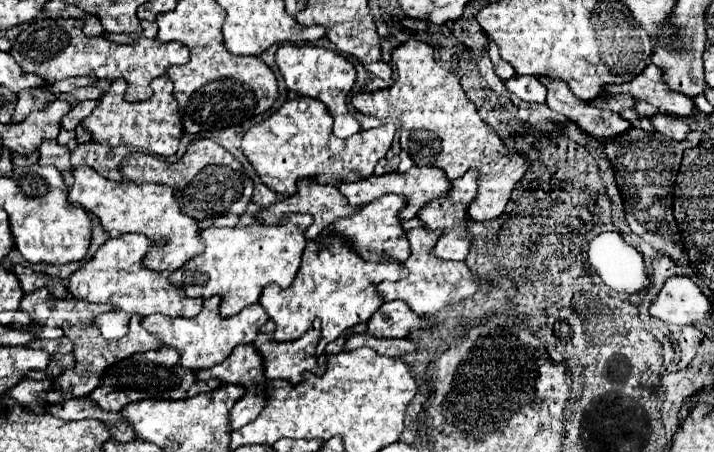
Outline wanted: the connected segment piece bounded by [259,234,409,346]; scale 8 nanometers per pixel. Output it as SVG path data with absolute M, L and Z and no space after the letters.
M335 234L335 238L327 238L327 242L313 238L307 242L303 262L293 284L287 290L267 284L259 302L269 318L277 324L273 334L277 342L297 340L309 330L315 318L321 318L323 338L319 344L327 346L329 342L337 340L343 330L359 322L367 322L367 318L379 310L385 300L377 294L377 284L383 280L399 280L407 274L409 272L401 262L367 262L359 258L359 254L355 254L355 250L351 250L351 246L347 246L339 234Z

